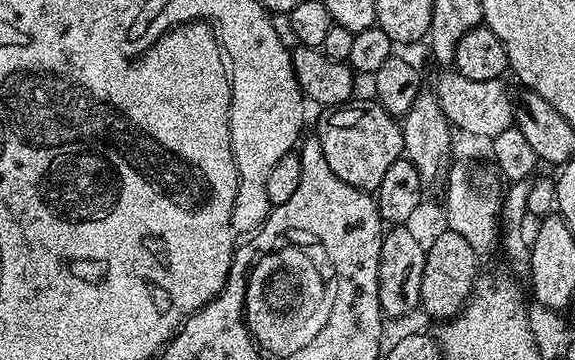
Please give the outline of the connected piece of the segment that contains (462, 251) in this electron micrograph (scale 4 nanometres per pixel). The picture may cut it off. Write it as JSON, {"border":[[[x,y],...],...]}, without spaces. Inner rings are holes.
{"border":[[[442,229],[425,252],[420,310],[426,311],[436,321],[454,319],[469,302],[473,288],[478,286],[477,259],[479,252],[471,245],[471,241],[467,241],[467,237],[459,237],[459,233]]]}

